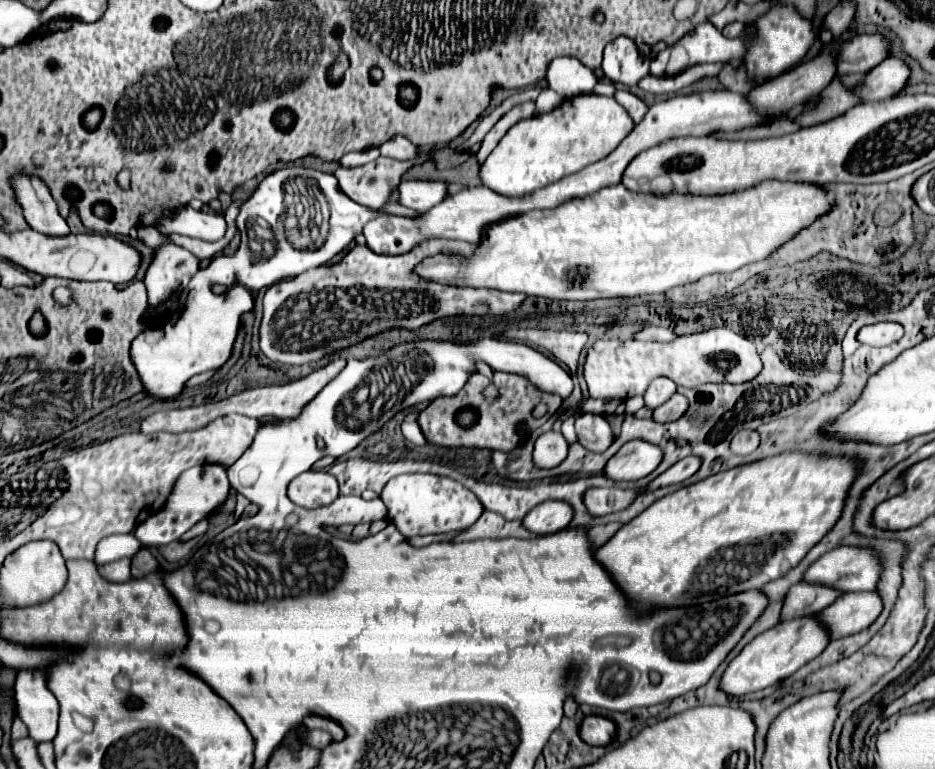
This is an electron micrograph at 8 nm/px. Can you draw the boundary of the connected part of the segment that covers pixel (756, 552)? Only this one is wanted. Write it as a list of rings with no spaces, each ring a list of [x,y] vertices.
[[[794,450],[712,474],[656,500],[648,510],[620,528],[608,544],[598,548],[596,558],[612,572],[616,584],[624,588],[628,600],[640,612],[662,606],[694,606],[722,598],[724,594],[762,588],[770,580],[790,572],[790,568],[796,568],[814,544],[828,534],[832,524],[840,520],[862,464],[862,458],[850,454]]]

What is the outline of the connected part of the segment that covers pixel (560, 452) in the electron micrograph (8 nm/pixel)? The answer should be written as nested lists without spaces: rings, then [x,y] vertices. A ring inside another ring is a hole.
[[[544,432],[538,436],[536,444],[534,444],[534,464],[538,468],[556,468],[558,464],[562,464],[568,456],[568,442],[564,440],[564,436],[560,432]]]

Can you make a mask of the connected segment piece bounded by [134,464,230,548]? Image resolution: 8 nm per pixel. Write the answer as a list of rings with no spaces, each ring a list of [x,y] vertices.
[[[220,464],[194,466],[194,468],[190,468],[190,470],[180,474],[180,478],[176,480],[176,484],[174,484],[164,508],[160,508],[156,514],[152,514],[148,520],[144,520],[136,528],[134,536],[146,548],[150,548],[150,546],[154,546],[154,548],[166,546],[166,544],[178,540],[196,522],[210,518],[214,514],[214,510],[226,502],[228,492],[230,492],[230,482],[226,478],[226,468],[224,466],[220,466]]]

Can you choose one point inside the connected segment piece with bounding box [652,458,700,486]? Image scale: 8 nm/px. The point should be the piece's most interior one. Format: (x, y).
(682, 470)

